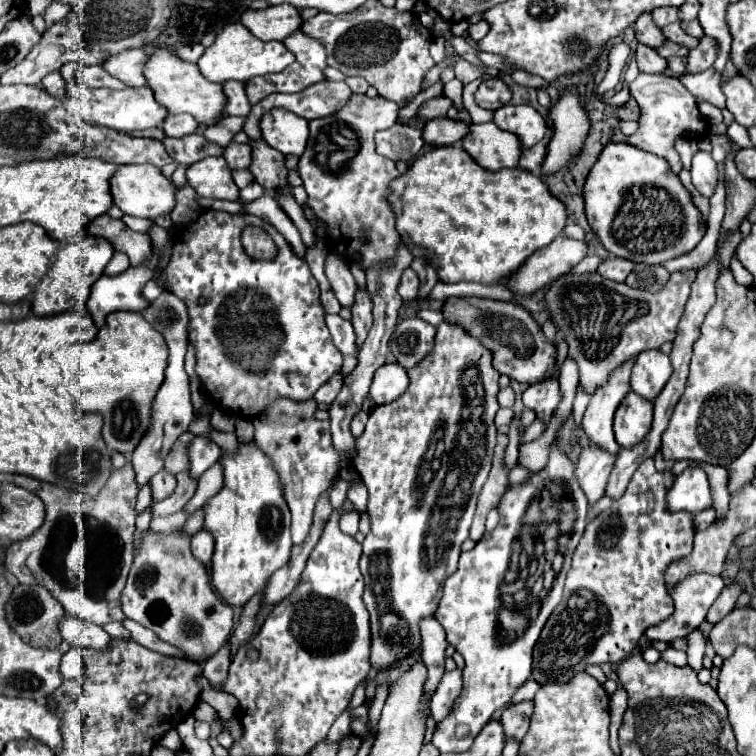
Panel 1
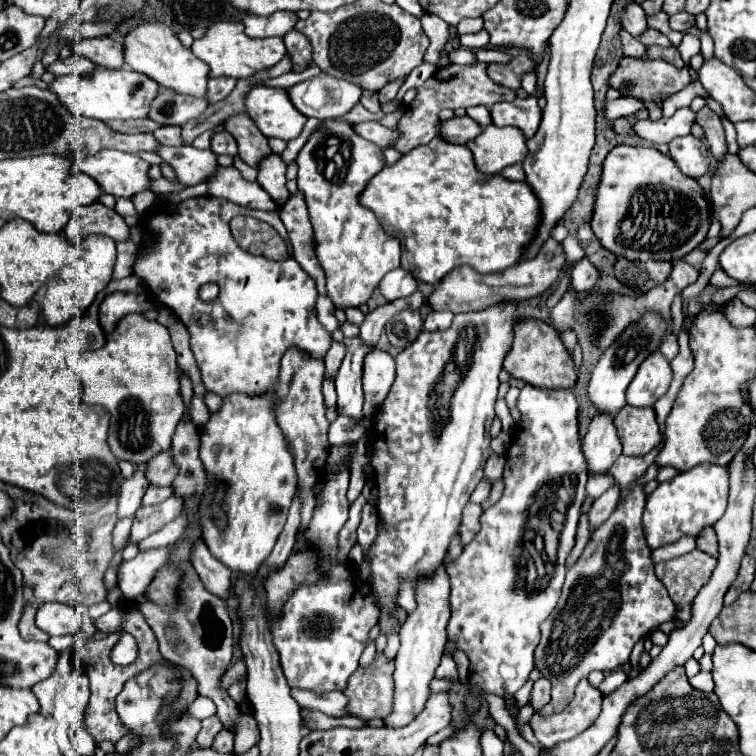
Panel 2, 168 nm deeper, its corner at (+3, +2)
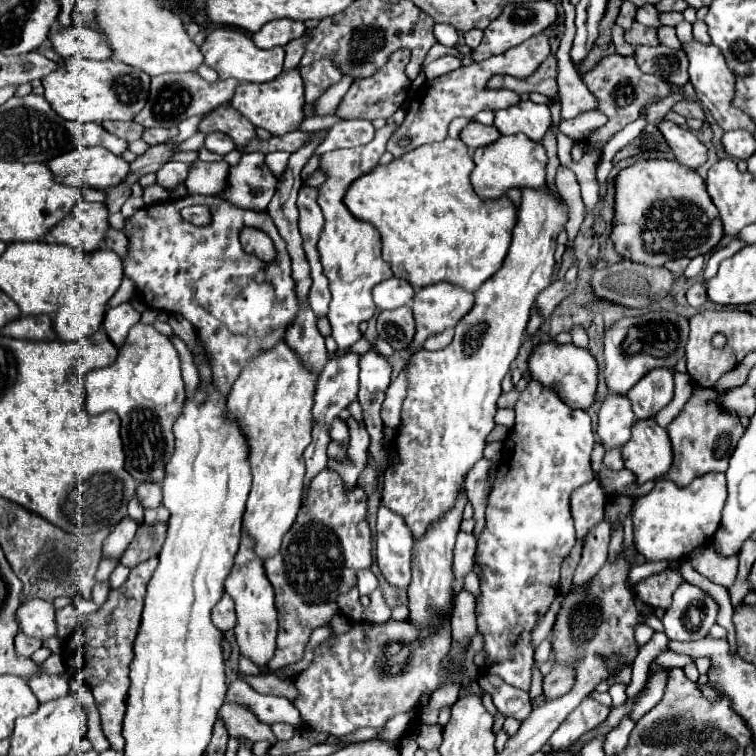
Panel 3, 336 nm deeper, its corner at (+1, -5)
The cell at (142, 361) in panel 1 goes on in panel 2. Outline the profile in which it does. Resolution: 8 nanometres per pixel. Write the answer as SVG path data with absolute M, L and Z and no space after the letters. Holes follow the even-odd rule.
M128 314L106 336L104 348L82 352L72 368L80 374L84 386L82 400L104 406L110 412L108 446L118 460L140 464L170 448L184 404L176 374L176 352L166 326L148 320L144 314Z

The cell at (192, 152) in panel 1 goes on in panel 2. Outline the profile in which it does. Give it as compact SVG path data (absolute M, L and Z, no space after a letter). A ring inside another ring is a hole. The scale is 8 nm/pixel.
M160 126L154 132L154 136L164 146L184 146L184 138L182 138L180 126Z

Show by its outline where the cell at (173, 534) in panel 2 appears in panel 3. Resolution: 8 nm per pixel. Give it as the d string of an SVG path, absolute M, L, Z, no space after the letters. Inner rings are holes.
M154 557L154 559L148 559L148 561L140 563L138 567L134 567L130 571L128 581L122 587L110 591L108 599L114 599L114 601L106 601L96 613L86 615L86 623L82 623L82 627L77 627L74 633L67 638L70 639L70 645L74 649L78 649L78 653L84 659L84 667L86 667L84 681L92 689L96 707L98 707L100 717L102 717L102 731L104 731L104 735L110 741L110 747L114 751L124 749L122 715L124 715L124 697L126 697L128 687L130 687L128 667L130 667L130 661L134 657L132 643L134 643L134 635L137 635L140 627L140 615L142 615L146 585L148 585L156 565L158 565L158 559ZM108 603L110 603L110 609L108 609ZM88 659L90 659L90 665L88 665Z

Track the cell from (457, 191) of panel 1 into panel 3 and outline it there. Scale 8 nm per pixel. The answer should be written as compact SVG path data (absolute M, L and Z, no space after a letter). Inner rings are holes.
M446 137L444 141L416 147L406 155L392 159L388 165L378 165L370 173L358 177L344 195L344 205L350 213L356 219L374 225L380 233L382 259L390 263L394 277L406 279L414 289L448 281L466 291L478 291L478 287L504 263L510 235L516 225L516 207L508 197L492 201L480 199L470 183L472 169L474 161L468 147L460 139Z

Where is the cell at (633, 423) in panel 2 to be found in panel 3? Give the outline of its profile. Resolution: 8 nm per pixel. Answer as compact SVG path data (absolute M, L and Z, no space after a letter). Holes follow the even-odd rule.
M654 419L636 421L630 441L622 447L624 469L636 475L638 483L660 479L672 463L672 449L666 429Z

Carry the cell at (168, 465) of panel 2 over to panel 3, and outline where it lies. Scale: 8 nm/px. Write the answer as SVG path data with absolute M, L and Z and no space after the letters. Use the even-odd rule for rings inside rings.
M140 483L136 487L136 499L144 509L156 509L162 503L162 487L158 483Z

